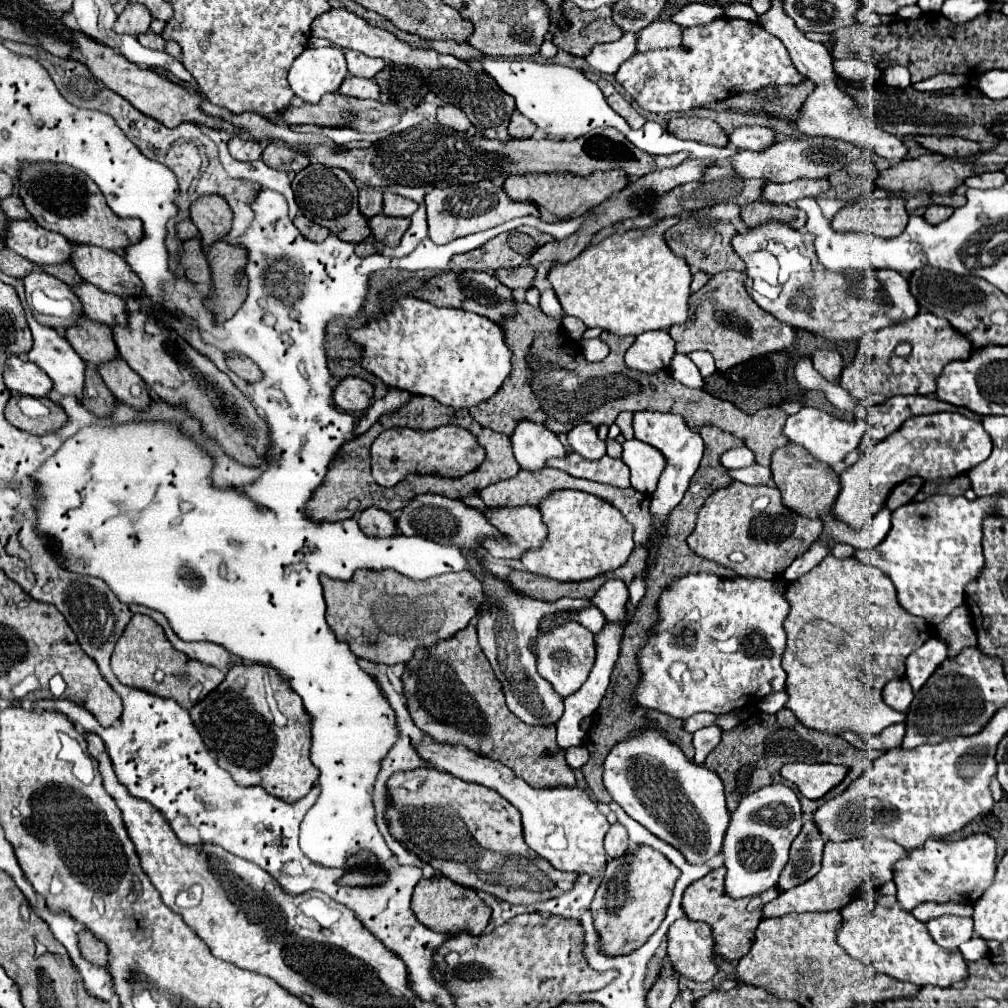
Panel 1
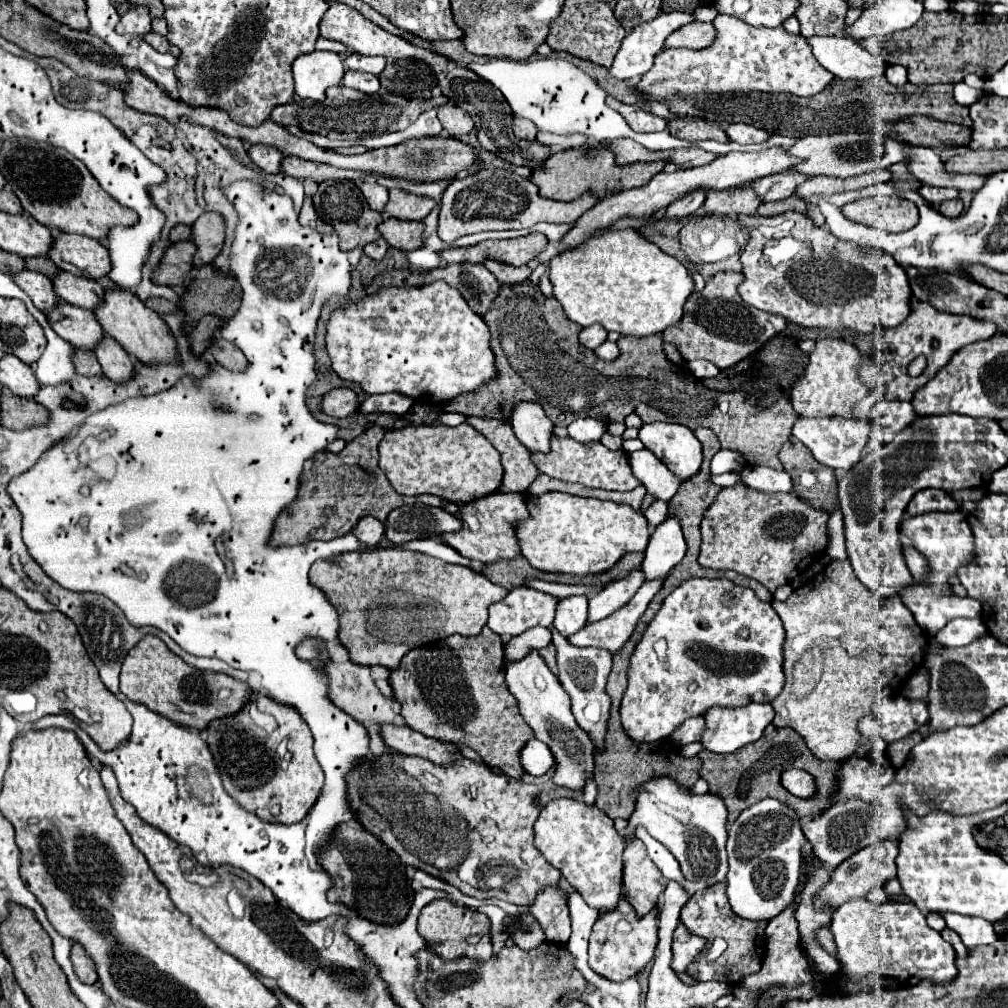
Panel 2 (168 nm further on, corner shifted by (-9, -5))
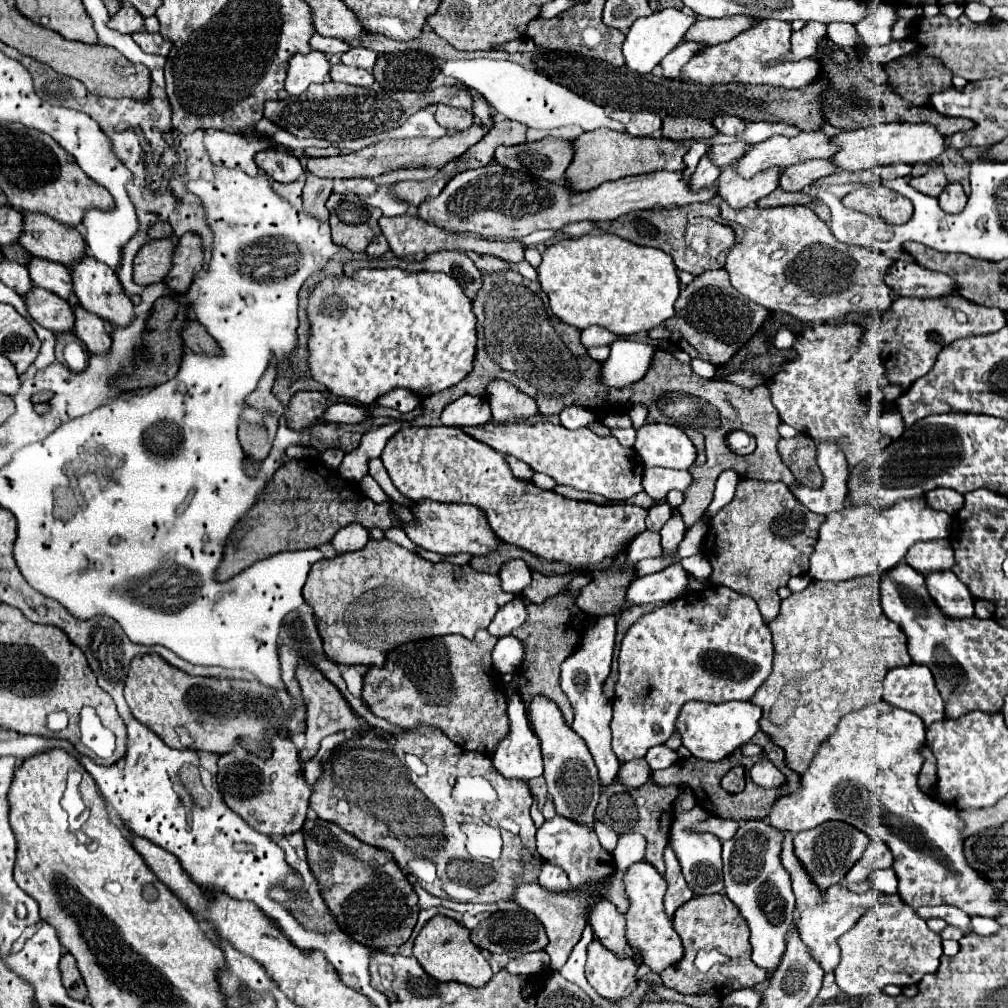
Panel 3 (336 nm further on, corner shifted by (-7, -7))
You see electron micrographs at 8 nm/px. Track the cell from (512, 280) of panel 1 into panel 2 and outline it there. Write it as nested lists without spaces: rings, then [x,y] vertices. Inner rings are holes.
[[[486,259],[484,267],[502,283],[502,285],[514,285],[514,283],[522,283],[524,279],[530,277],[530,267],[522,265],[522,267],[514,267],[514,265],[506,265],[500,261],[492,261]]]

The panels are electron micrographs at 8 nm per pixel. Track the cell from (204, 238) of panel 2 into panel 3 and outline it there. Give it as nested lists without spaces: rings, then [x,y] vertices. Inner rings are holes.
[[[184,235],[176,245],[174,267],[170,269],[166,283],[172,293],[186,293],[196,273],[202,269],[204,263],[204,247],[198,235]]]

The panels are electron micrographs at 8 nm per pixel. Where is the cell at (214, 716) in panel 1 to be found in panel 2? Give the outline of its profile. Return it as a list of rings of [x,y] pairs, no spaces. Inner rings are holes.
[[[258,695],[258,709],[276,719],[276,731],[272,735],[266,735],[266,731],[252,721],[246,707],[236,715],[210,723],[210,727],[206,729],[208,747],[220,769],[226,793],[234,797],[238,805],[258,815],[266,823],[300,823],[316,803],[324,785],[324,773],[312,751],[310,729],[302,721],[302,717],[298,717],[296,709],[280,705],[268,697]],[[284,737],[288,737],[288,761],[276,753]]]

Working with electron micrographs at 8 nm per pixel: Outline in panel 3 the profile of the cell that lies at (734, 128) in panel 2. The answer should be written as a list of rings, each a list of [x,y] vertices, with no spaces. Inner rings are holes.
[[[716,117],[714,127],[724,135],[740,135],[746,129],[746,123],[738,117]]]

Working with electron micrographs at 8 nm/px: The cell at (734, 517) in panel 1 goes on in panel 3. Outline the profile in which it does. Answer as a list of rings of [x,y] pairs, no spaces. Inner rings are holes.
[[[742,479],[734,499],[718,511],[718,515],[712,519],[708,535],[706,535],[706,545],[704,545],[704,555],[712,563],[712,575],[710,581],[714,585],[726,585],[738,593],[750,595],[756,603],[758,609],[764,617],[766,623],[770,623],[780,609],[780,597],[778,597],[778,587],[784,587],[790,577],[794,575],[806,575],[810,567],[810,555],[814,551],[816,539],[818,539],[818,529],[824,523],[824,515],[812,513],[806,509],[800,501],[796,501],[788,487],[784,483],[768,483],[768,481],[758,481],[758,479]]]

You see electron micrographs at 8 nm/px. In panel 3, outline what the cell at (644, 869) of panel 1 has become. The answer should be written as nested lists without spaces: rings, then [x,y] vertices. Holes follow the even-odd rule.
[[[594,939],[588,945],[586,979],[602,997],[616,1001],[628,997],[638,987],[636,971],[640,963],[642,961],[636,951],[632,955],[618,957]]]

